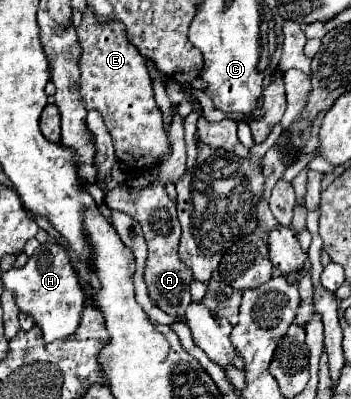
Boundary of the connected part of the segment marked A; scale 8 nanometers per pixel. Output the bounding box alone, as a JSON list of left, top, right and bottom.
[106,180,194,318]

